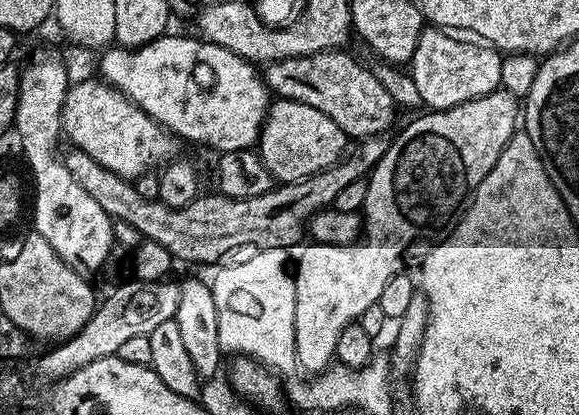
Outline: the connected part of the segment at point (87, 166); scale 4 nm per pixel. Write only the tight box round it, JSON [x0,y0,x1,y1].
[63,135,389,266]

